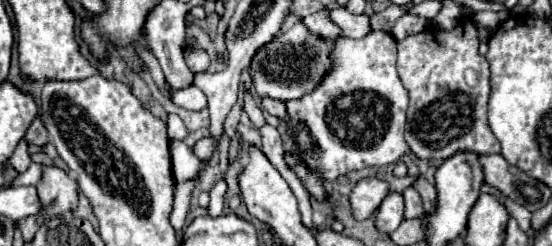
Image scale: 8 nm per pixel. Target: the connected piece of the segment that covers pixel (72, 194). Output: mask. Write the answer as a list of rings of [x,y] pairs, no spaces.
[[[42,166],[42,178],[36,186],[40,188],[40,200],[52,200],[56,216],[78,206],[78,184],[62,168]]]

